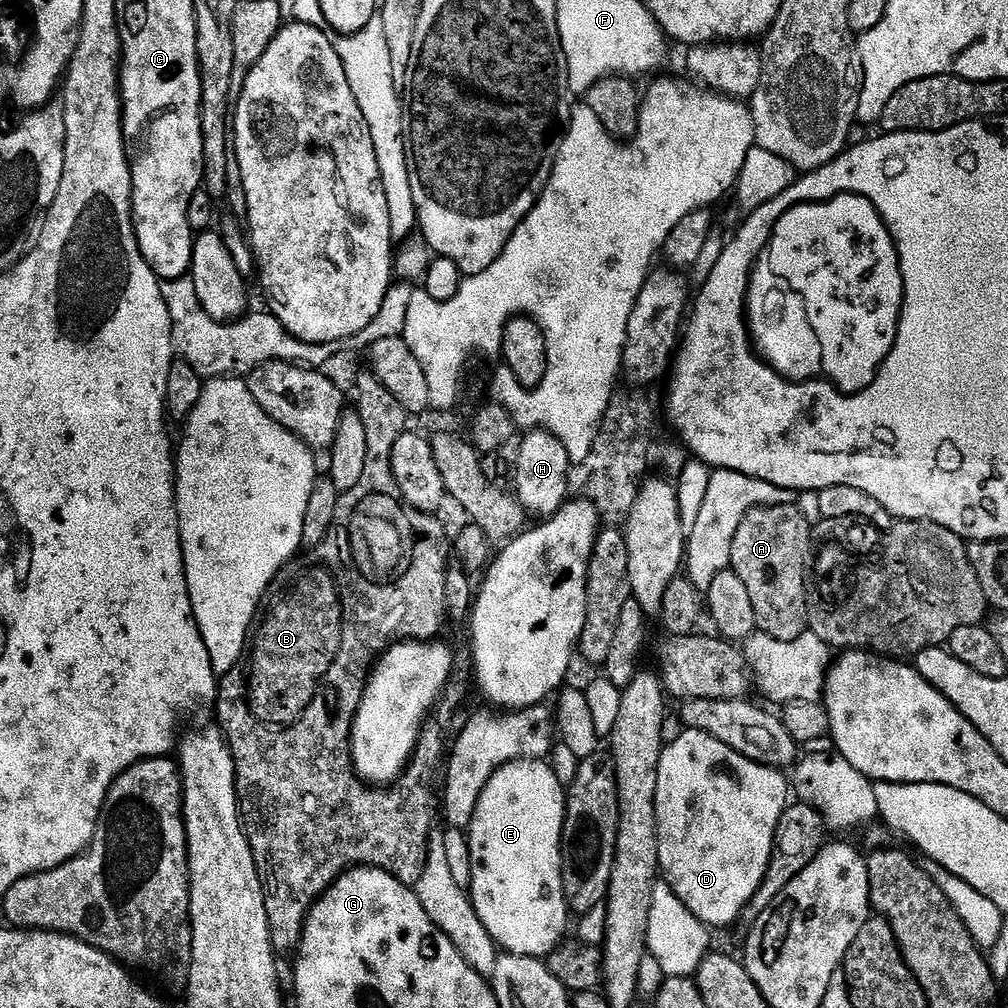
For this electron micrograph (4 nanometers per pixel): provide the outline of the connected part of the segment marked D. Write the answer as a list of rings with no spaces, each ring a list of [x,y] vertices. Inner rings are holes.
[[[692,728],[681,732],[682,734],[677,740],[672,740],[669,744],[667,741],[663,745],[662,751],[656,761],[654,783],[650,789],[652,814],[656,829],[656,862],[659,875],[662,877],[663,883],[668,885],[669,890],[689,908],[690,914],[696,916],[709,929],[715,930],[715,928],[722,928],[730,923],[739,914],[744,903],[759,888],[760,879],[763,878],[768,868],[770,856],[774,854],[776,826],[779,824],[780,816],[789,803],[790,784],[783,771],[769,768],[767,764],[759,764],[742,754],[738,754],[733,748],[726,746],[718,738],[714,738],[710,734]]]

